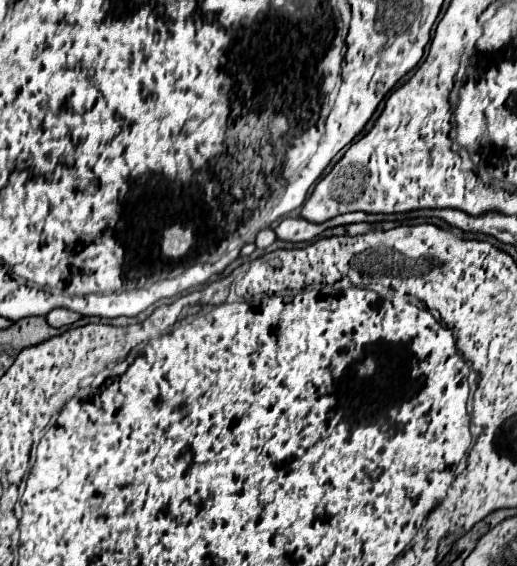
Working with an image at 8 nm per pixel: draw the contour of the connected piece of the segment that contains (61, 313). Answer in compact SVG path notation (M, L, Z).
M54 309L54 311L50 311L50 313L46 315L46 319L48 319L48 323L50 323L52 327L70 325L70 323L74 323L74 321L80 319L80 317L82 317L82 315L72 313L72 311L66 311L66 309Z

